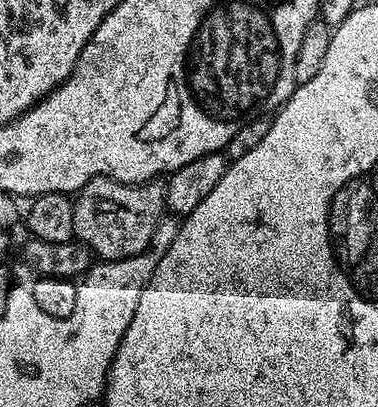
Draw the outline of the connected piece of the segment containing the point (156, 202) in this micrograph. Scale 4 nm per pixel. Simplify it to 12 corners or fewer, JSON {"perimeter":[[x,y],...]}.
{"perimeter":[[96,176],[75,239],[101,261],[142,254],[165,219],[160,182]]}

